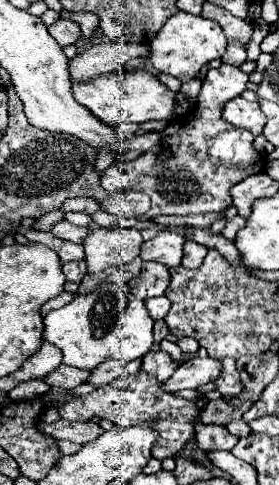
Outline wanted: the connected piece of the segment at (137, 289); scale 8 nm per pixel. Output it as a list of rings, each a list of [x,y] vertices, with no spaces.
[[[144,261],[142,265],[142,271],[138,277],[130,279],[130,287],[132,287],[132,293],[138,297],[138,299],[150,299],[150,297],[158,297],[158,295],[164,295],[166,287],[170,283],[170,271],[168,267],[156,263],[156,261]]]

